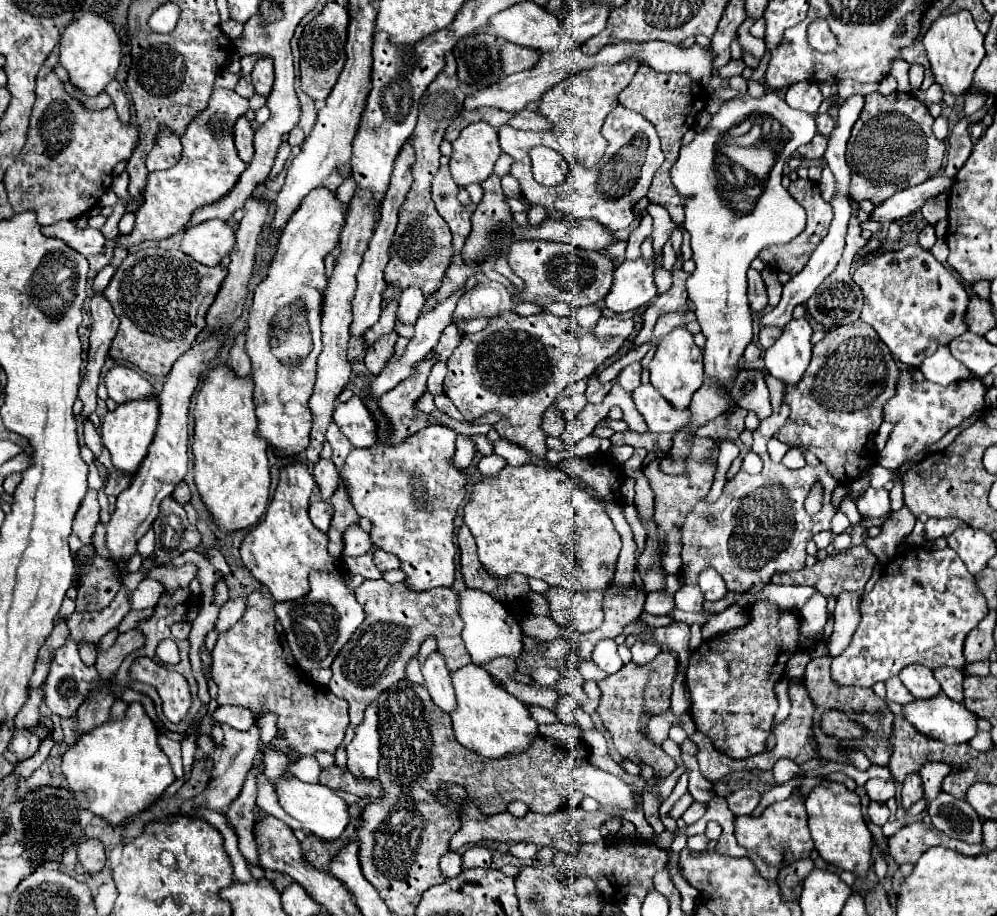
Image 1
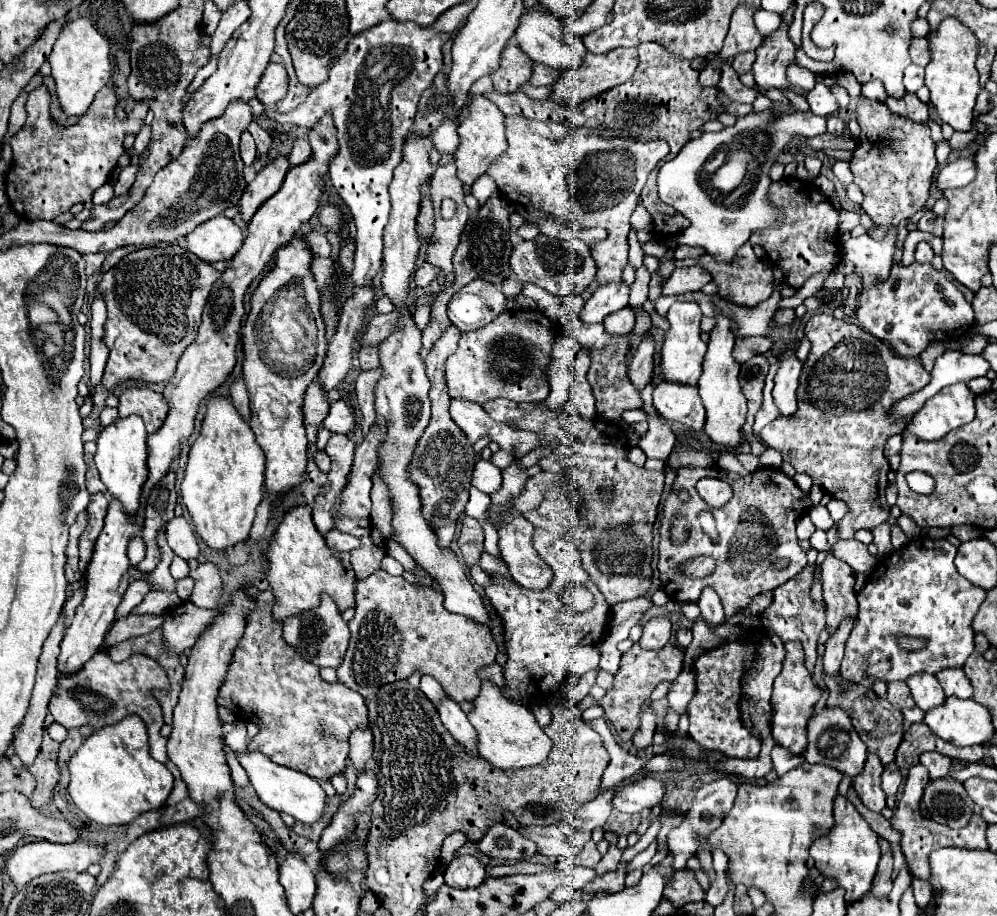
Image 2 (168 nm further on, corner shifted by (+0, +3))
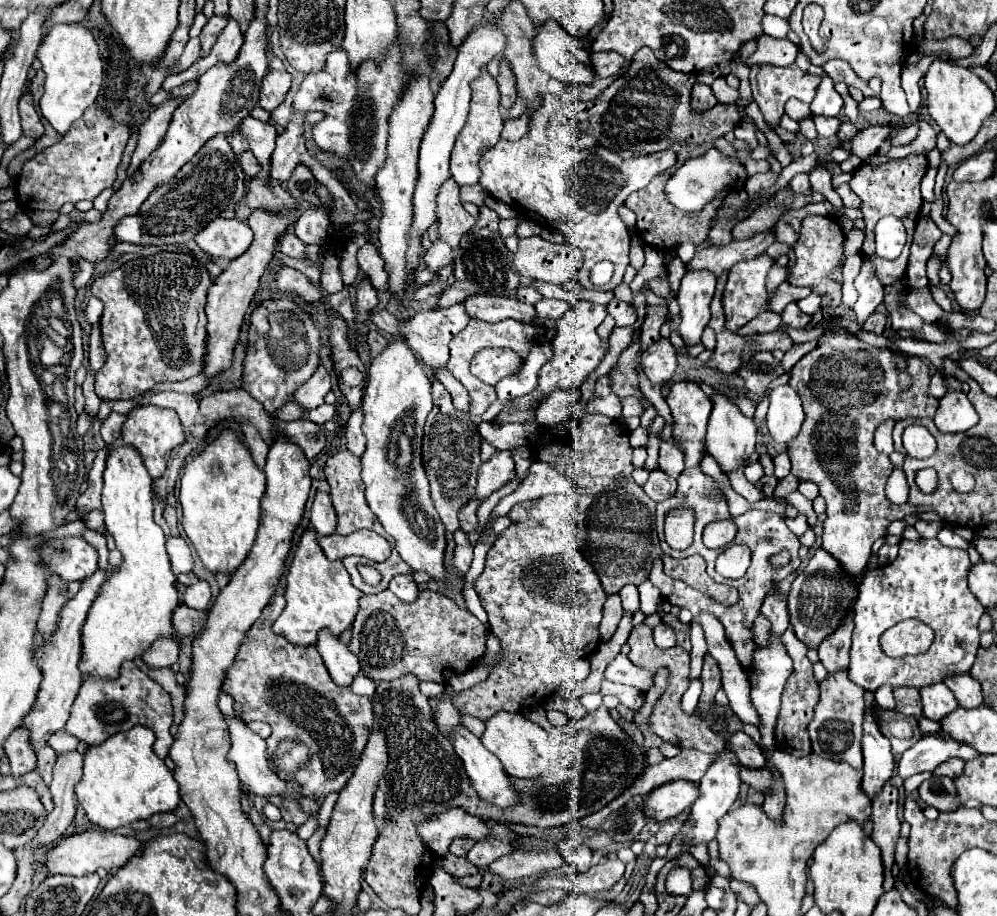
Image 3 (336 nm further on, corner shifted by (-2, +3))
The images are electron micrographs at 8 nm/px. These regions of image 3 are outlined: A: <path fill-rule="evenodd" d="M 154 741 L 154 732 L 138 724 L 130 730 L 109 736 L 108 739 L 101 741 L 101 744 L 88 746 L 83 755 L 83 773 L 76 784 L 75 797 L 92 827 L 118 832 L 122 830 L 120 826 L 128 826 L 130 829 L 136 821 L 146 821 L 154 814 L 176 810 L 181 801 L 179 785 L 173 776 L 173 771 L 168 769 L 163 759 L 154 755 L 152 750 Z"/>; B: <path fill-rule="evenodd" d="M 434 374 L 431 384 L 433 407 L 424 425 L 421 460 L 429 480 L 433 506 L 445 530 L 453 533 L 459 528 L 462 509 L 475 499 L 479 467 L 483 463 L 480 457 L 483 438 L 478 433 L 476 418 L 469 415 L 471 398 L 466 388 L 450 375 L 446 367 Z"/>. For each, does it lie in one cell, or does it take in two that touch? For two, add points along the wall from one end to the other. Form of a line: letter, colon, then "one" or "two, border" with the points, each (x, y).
A: one
B: two, border (434, 377), (445, 387), (452, 404), (468, 415)

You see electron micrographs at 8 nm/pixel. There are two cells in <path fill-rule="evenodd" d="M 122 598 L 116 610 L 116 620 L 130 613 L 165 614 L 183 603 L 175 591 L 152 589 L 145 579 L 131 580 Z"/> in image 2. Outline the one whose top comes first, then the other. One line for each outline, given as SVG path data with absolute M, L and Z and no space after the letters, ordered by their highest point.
M145 579L131 580L116 610L116 620L128 616L138 604L142 603L151 589L151 585Z
M151 589L145 596L131 614L165 614L183 603L182 598L179 598L175 591Z

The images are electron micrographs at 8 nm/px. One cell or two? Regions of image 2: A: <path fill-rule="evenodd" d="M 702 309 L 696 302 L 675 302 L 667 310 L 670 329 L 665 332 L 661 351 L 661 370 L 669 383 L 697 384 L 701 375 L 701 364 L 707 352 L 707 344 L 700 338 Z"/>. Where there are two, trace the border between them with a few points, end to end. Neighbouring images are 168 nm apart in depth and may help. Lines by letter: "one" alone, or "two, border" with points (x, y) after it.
A: one

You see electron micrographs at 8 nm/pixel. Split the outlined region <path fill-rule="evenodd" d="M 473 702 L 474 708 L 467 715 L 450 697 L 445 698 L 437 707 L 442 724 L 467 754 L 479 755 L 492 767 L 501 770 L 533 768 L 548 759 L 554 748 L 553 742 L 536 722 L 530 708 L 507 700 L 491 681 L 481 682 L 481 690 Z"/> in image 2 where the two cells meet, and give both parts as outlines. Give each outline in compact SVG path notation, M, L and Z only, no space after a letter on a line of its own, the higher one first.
M491 681L481 682L481 690L473 702L474 708L467 715L477 732L477 751L492 767L501 770L533 768L548 759L553 742L536 722L530 708L507 700Z
M445 698L437 707L438 715L446 730L469 755L478 756L477 732L468 720L468 715L452 698Z

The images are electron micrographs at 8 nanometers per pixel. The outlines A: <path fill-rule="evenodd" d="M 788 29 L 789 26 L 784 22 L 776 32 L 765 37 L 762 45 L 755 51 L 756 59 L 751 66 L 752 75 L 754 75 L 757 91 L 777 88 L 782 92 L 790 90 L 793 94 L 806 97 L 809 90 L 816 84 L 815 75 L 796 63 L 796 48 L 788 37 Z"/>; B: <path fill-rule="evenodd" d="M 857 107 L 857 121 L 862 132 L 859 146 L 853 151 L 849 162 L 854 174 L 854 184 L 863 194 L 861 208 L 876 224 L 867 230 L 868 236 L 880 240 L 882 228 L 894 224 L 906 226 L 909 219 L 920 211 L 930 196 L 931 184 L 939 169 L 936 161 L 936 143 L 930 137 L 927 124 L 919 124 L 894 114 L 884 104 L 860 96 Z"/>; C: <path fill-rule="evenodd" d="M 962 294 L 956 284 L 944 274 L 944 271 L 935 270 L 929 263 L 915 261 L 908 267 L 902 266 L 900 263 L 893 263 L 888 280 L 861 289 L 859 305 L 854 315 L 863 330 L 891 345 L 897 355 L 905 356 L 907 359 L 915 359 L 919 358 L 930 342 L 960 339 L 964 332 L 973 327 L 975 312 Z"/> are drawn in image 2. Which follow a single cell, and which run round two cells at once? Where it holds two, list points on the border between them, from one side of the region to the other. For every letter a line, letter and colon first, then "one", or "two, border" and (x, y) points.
A: two, border (794, 58), (786, 67), (786, 79), (791, 84), (802, 86), (808, 90)
B: one
C: one

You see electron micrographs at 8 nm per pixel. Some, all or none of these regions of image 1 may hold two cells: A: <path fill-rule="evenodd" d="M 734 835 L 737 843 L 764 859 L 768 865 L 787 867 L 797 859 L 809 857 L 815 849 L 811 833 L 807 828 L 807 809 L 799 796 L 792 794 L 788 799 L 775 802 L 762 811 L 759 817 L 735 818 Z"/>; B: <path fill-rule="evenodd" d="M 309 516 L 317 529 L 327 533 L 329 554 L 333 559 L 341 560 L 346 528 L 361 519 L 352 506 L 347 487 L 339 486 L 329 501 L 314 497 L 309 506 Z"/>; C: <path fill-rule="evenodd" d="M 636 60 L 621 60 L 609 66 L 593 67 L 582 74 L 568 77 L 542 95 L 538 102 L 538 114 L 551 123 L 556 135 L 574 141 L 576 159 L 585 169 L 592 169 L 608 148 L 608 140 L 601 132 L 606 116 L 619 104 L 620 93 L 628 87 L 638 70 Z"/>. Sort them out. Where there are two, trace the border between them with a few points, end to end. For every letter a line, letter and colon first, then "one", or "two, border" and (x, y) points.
A: one
B: two, border (329, 501), (332, 505), (332, 515), (327, 532)
C: one

